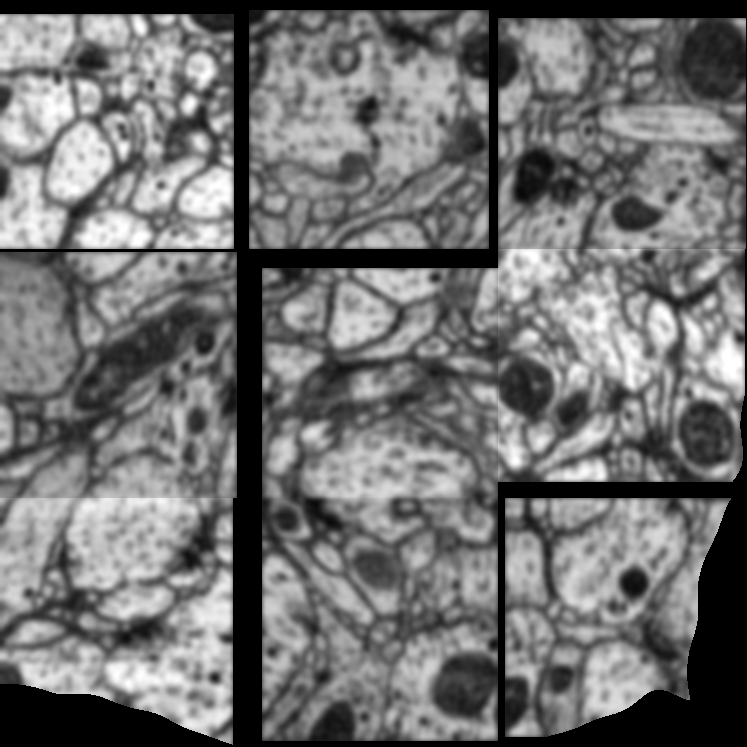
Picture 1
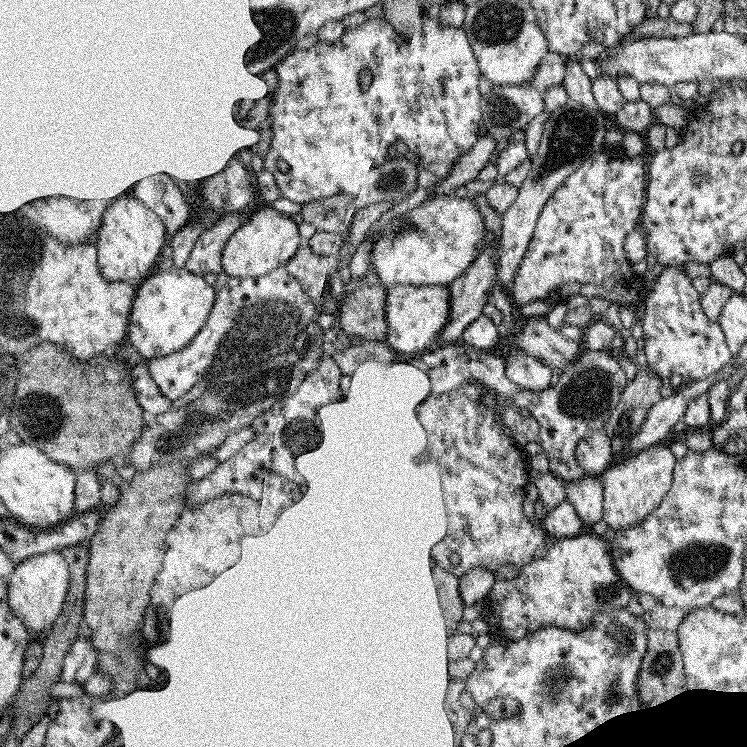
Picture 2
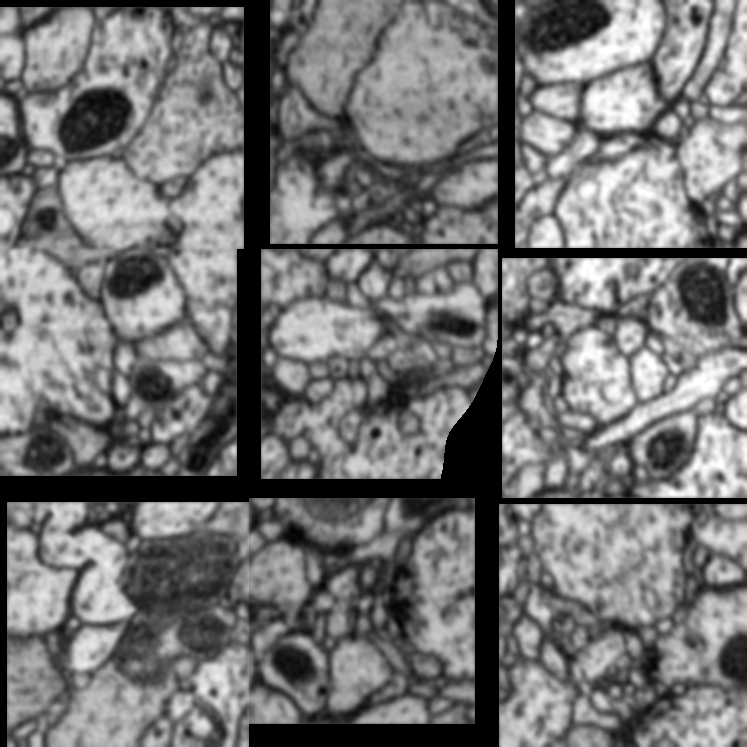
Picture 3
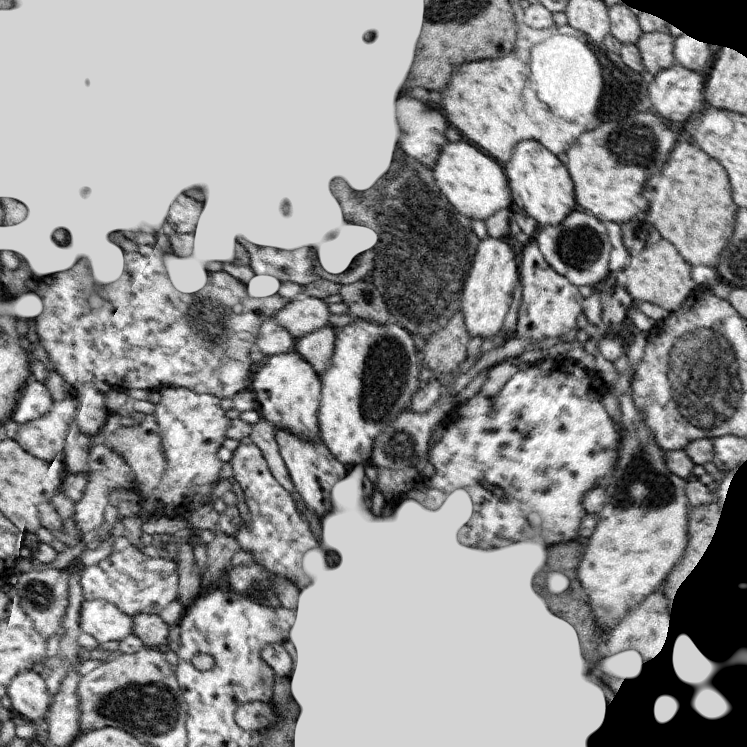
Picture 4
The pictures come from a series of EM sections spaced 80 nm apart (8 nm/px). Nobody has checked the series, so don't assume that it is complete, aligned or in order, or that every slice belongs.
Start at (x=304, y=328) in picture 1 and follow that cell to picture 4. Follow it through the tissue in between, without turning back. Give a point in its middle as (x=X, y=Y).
(x=315, y=350)

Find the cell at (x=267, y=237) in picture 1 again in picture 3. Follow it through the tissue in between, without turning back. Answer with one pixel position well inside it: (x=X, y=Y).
(x=238, y=516)

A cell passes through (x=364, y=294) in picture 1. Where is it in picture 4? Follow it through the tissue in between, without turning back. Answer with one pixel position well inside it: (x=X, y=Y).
(x=287, y=389)

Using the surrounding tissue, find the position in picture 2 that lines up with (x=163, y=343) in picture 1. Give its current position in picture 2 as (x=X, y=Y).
(x=240, y=402)

